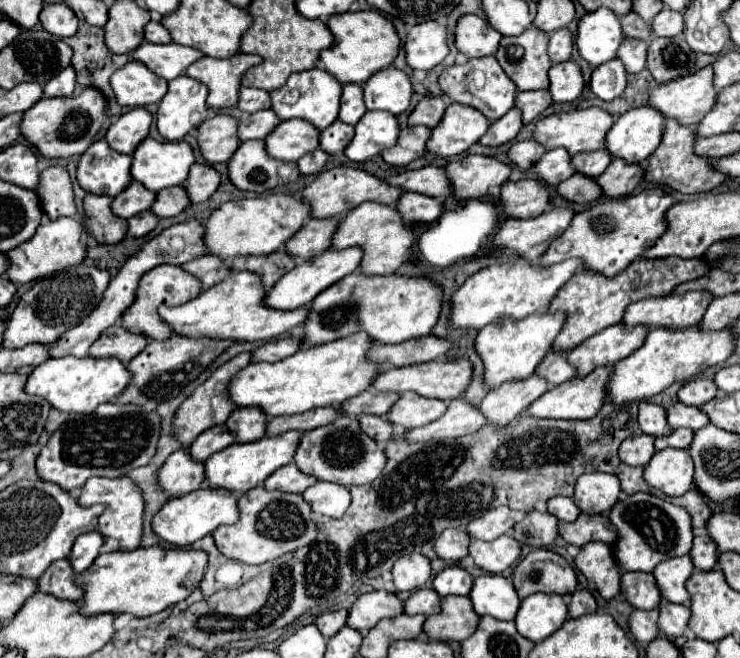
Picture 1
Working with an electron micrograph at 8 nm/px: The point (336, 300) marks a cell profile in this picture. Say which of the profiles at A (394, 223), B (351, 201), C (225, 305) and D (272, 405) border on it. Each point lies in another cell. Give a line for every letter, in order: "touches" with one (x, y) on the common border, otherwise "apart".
A: touches (374, 275)
B: apart
C: touches (307, 314)
D: touches (340, 338)

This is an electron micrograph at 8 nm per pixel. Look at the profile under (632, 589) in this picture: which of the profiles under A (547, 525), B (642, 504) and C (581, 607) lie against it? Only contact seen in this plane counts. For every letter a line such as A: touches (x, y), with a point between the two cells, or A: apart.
A: apart
B: touches (637, 571)
C: apart

